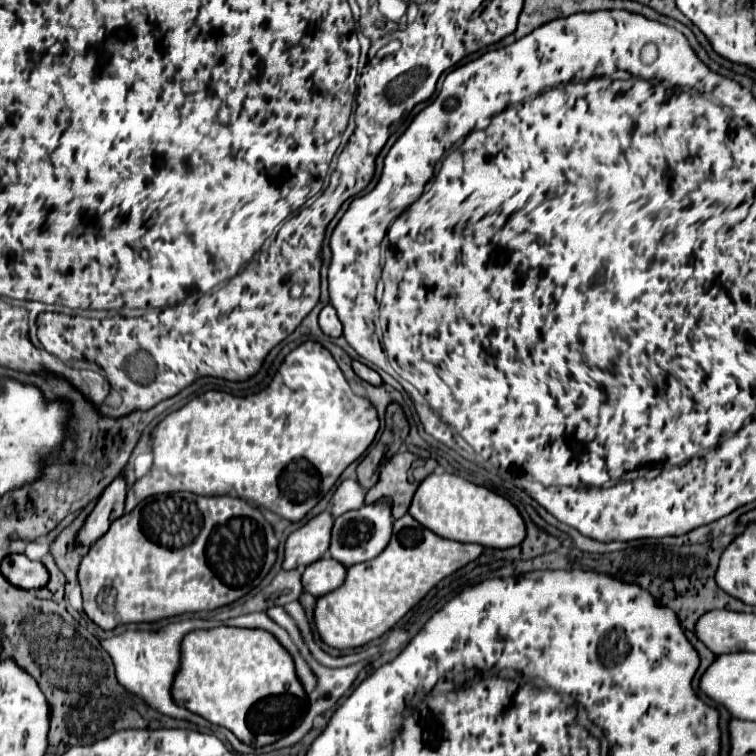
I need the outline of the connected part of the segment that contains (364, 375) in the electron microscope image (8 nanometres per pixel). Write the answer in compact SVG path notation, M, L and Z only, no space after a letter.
M353 362L353 372L361 378L361 380L365 380L365 382L369 382L369 384L373 384L373 386L379 386L379 384L383 384L383 380L381 380L381 376L373 370L373 368L369 368L369 366L365 366L365 364L361 364L361 362Z

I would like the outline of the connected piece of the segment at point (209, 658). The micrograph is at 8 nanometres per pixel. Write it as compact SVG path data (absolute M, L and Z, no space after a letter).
M209 628L209 630L193 630L181 640L181 660L177 668L177 676L173 678L171 696L175 704L183 704L183 708L193 714L203 716L211 724L223 726L231 730L243 744L259 748L265 744L273 744L295 728L305 710L307 710L307 694L301 688L293 660L287 650L263 630L247 630L247 628Z

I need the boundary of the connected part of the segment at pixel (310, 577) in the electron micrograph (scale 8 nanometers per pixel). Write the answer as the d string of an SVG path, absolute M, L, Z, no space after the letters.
M329 556L309 564L301 574L303 590L313 594L315 598L333 592L343 580L345 580L345 566Z

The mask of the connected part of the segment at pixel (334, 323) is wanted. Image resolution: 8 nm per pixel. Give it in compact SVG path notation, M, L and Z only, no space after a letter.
M325 306L319 314L319 326L329 338L339 338L343 334L343 326L337 318L337 312L333 306Z

